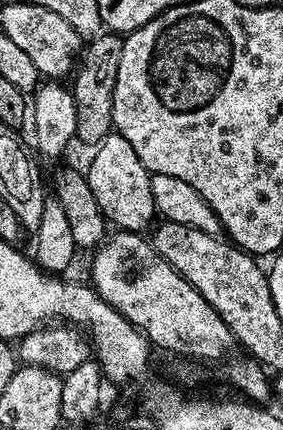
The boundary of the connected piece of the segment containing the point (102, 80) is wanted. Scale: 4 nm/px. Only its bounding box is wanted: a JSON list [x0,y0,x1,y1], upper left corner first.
[71,32,124,144]

